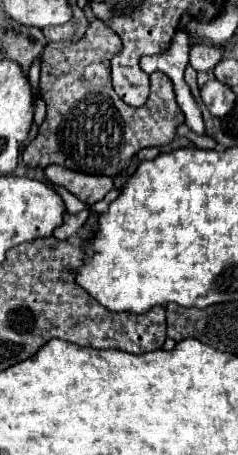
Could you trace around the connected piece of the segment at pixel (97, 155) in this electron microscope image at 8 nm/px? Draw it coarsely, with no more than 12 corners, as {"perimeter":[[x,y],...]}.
{"perimeter":[[100,20],[48,42],[28,166],[116,176],[184,122],[172,80],[144,106],[110,82]]}

